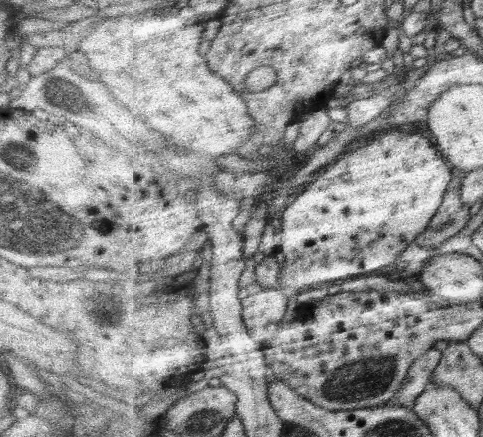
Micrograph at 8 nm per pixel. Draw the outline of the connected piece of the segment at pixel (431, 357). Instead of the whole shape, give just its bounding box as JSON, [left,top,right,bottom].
[386,348,443,408]

